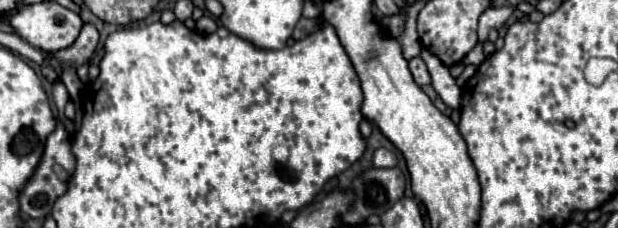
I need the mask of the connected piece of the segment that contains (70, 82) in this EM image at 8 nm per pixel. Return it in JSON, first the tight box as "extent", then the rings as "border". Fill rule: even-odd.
{"extent":[55,23,100,101],"border":[[[84,23],[79,38],[69,48],[55,52],[55,57],[62,67],[60,79],[65,84],[69,97],[73,101],[79,99],[79,91],[82,87],[76,70],[80,65],[89,61],[96,50],[99,38],[100,35],[96,27],[91,23]]]}

